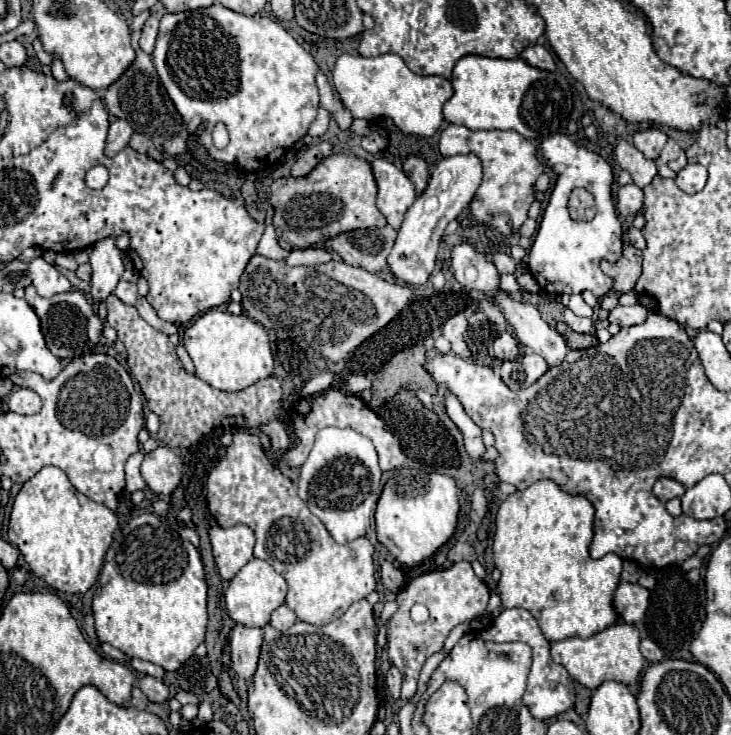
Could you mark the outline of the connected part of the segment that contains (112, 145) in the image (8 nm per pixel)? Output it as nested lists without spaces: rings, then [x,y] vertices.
[[[113,120],[111,126],[109,126],[109,134],[107,134],[107,144],[105,144],[105,154],[111,158],[115,156],[117,152],[121,152],[127,144],[129,144],[129,138],[131,138],[133,130],[127,122],[123,120]]]

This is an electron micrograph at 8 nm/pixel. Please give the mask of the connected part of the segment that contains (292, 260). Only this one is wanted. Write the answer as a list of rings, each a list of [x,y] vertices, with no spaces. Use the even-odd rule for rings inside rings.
[[[293,250],[285,258],[289,266],[315,266],[329,260],[331,260],[331,254],[327,250]]]

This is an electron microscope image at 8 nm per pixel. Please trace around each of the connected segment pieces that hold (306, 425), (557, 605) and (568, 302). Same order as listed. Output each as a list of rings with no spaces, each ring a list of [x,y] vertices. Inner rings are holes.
[[[327,388],[323,392],[317,392],[317,394],[311,394],[307,398],[301,398],[295,404],[295,408],[293,408],[291,422],[293,422],[295,444],[293,444],[293,448],[289,448],[283,454],[283,460],[291,468],[299,468],[307,460],[307,456],[311,452],[311,446],[313,446],[313,440],[315,440],[315,434],[321,428],[325,428],[325,426],[353,428],[355,432],[367,436],[375,444],[375,450],[379,454],[379,466],[381,466],[381,470],[395,470],[395,468],[401,468],[403,462],[405,462],[405,454],[401,452],[399,440],[385,428],[385,422],[371,408],[367,408],[361,398],[351,396],[351,394],[343,394],[339,388]]]
[[[539,480],[539,482],[531,484],[527,490],[521,490],[521,492],[515,492],[515,494],[507,496],[507,500],[499,506],[497,532],[495,532],[495,538],[493,538],[493,556],[495,556],[495,566],[501,572],[497,590],[499,590],[503,608],[525,608],[525,610],[529,610],[533,614],[533,618],[539,622],[539,626],[543,630],[543,636],[549,642],[565,640],[565,638],[571,638],[571,636],[589,638],[589,636],[593,636],[593,634],[597,634],[597,632],[601,632],[601,630],[605,630],[605,628],[619,622],[619,614],[613,608],[613,596],[615,596],[615,590],[619,586],[623,560],[621,558],[619,560],[593,560],[589,556],[591,536],[593,536],[593,506],[591,506],[591,502],[587,498],[583,498],[583,496],[571,496],[571,494],[559,490],[559,486],[555,486],[555,482],[551,482],[551,480]]]
[[[563,294],[561,298],[563,298],[563,306],[569,308],[569,310],[573,310],[575,314],[579,314],[579,316],[591,316],[593,314],[593,308],[589,308],[583,302],[581,294]]]

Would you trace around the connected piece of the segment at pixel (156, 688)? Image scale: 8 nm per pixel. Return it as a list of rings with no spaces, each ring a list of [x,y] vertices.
[[[143,676],[139,680],[139,688],[149,698],[149,702],[159,702],[161,704],[161,702],[169,700],[169,688],[161,680],[157,680],[153,676]]]

